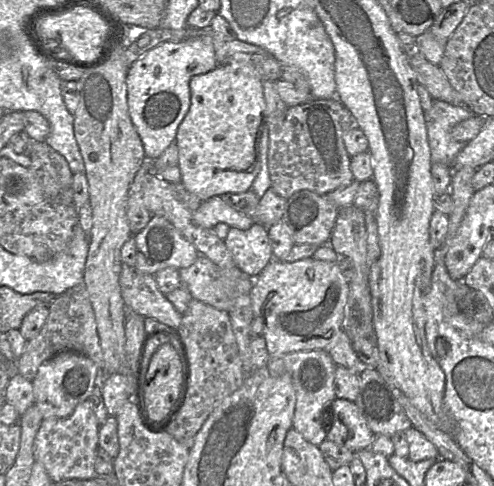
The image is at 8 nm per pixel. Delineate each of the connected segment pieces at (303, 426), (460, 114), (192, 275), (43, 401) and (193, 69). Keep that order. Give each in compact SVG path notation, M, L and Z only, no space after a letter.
M323 350L296 351L284 355L272 355L267 369L272 375L288 373L295 390L296 404L293 415L293 428L308 442L319 446L327 437L327 426L331 424L332 414L324 416L324 412L336 399L334 377L337 365L330 354Z
M432 99L432 106L424 111L431 162L451 167L460 149L466 144L451 138L451 129L459 122L472 118L474 113L463 106Z
M199 255L192 265L179 269L179 274L182 284L188 289L192 299L226 312L232 309L239 296L250 293L253 286L252 277L238 267L222 269L203 255Z
M62 351L44 361L32 380L34 405L47 418L65 418L72 414L75 407L86 400L95 387L98 368L82 353Z
M209 35L164 42L134 61L127 71L127 102L131 121L141 138L146 159L158 158L175 142L177 129L190 108L190 79L217 66Z

